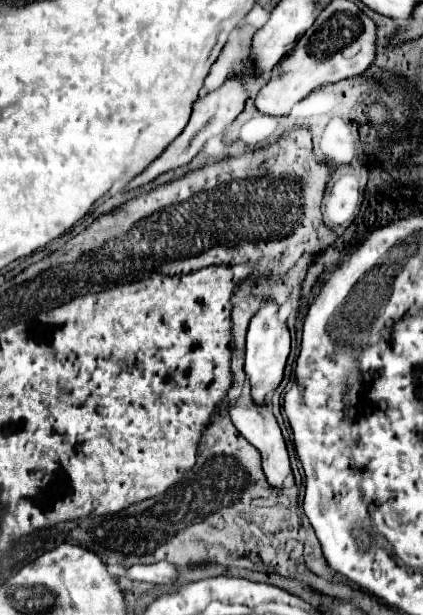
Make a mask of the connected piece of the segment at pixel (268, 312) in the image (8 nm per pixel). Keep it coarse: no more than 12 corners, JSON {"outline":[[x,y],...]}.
{"outline":[[275,302],[253,316],[245,374],[255,404],[285,376],[289,330]]}

